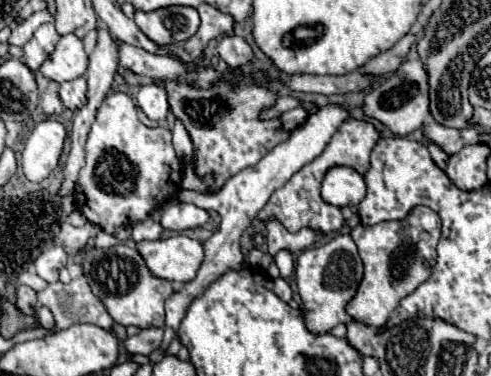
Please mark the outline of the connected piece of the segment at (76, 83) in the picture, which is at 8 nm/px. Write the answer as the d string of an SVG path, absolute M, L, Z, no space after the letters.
M77 77L73 81L65 81L59 85L59 97L67 109L75 111L87 101L87 81L85 77Z

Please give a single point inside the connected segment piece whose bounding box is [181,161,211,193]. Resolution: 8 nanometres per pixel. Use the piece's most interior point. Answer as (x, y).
(190, 181)

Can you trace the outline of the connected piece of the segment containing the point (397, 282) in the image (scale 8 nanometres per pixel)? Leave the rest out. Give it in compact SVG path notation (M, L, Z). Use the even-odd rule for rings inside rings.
M419 205L401 221L381 221L377 225L359 223L351 229L351 237L365 263L365 275L347 313L361 323L383 327L389 315L399 307L399 301L429 279L437 259L435 247L441 237L441 219L433 209Z

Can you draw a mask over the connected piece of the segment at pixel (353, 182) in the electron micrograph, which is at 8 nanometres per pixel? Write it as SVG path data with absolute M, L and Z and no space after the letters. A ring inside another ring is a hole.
M333 167L323 179L321 197L335 207L359 205L365 197L365 181L355 169Z

